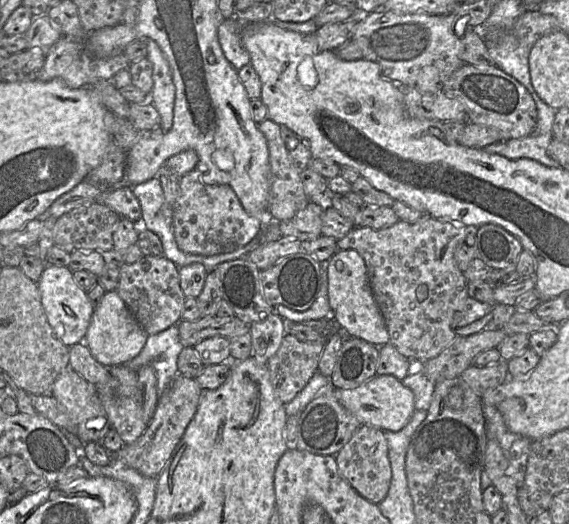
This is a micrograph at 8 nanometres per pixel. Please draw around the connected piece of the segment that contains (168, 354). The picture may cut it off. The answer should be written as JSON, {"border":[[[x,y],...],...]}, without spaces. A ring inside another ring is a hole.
{"border":[[[178,325],[166,330],[148,335],[141,352],[125,364],[126,367],[138,372],[145,365],[153,367],[157,377],[158,397],[170,386],[178,373],[177,359],[183,349],[179,339]]]}

